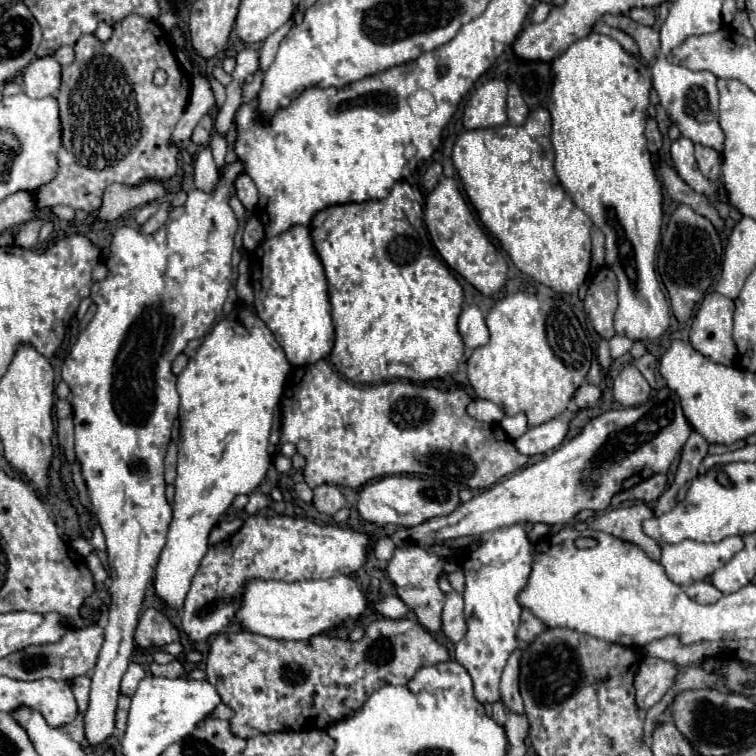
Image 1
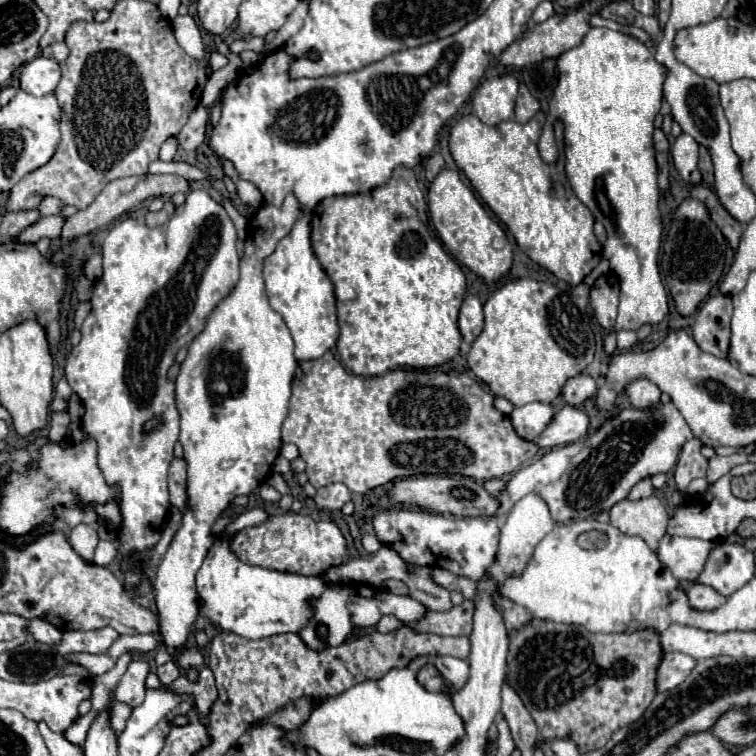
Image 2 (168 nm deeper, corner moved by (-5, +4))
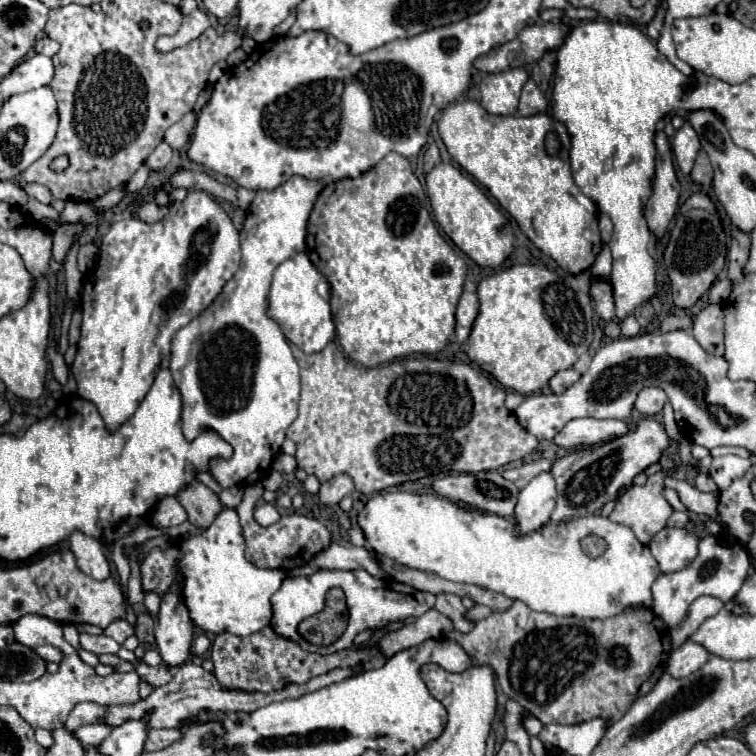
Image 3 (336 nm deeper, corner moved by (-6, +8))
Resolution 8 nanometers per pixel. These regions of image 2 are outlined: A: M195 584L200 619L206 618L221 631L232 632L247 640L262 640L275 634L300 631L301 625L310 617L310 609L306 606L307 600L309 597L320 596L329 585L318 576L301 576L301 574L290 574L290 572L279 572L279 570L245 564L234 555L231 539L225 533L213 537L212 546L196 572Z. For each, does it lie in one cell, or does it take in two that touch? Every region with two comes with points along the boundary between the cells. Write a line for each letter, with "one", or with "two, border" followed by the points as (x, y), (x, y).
A: one

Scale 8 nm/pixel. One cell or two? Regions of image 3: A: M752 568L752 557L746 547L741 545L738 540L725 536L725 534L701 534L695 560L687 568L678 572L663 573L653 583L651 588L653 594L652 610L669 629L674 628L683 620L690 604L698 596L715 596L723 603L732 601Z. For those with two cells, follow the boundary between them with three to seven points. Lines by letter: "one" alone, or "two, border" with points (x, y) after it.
A: one

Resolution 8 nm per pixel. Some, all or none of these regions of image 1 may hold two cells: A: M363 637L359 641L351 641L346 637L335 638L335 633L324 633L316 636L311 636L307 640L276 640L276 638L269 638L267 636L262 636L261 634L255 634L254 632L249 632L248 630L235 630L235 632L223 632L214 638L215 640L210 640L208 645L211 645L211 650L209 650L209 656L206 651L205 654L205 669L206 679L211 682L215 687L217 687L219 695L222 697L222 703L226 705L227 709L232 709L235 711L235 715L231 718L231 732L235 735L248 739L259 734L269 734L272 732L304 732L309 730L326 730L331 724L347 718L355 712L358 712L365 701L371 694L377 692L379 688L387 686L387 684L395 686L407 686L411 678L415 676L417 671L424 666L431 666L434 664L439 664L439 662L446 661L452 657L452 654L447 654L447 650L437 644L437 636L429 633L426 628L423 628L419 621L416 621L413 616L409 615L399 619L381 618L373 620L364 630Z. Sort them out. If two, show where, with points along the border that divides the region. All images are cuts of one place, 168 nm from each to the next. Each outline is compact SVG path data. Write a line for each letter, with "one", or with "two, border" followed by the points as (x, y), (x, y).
A: one

